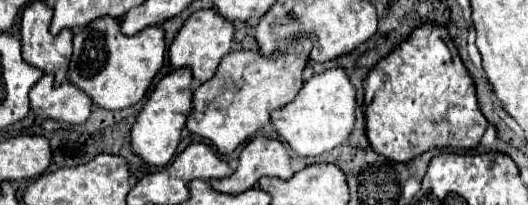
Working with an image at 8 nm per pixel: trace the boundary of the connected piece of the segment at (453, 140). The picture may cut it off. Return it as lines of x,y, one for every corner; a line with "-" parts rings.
434,22
416,28
406,42
368,72
364,116
372,150
392,162
408,162
436,146
470,150
478,146
488,126
476,100
474,82
456,54
448,28

